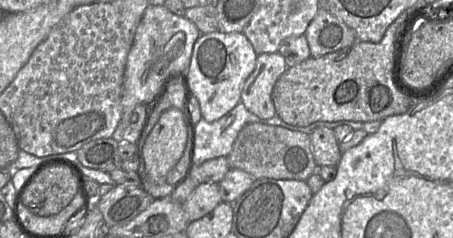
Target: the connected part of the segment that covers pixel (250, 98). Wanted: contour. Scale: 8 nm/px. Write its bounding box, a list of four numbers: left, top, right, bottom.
[240,52,286,119]

